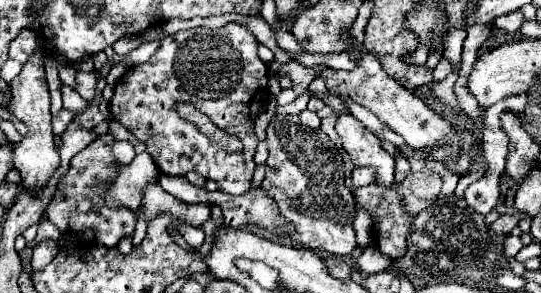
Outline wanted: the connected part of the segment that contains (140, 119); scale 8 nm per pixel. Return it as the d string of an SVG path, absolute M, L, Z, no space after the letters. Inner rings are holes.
M227 23L221 29L199 27L199 29L173 33L169 37L161 39L159 49L147 63L133 65L125 71L125 75L115 85L115 95L109 103L109 109L123 127L127 127L141 143L147 145L147 153L157 161L157 167L161 169L161 173L187 175L189 171L197 171L205 179L213 179L221 191L231 193L231 195L243 195L249 189L251 177L255 171L253 155L257 149L257 137L253 133L253 125L255 125L255 121L263 109L263 103L269 95L267 93L267 81L269 81L267 65L259 59L257 45L259 45L257 39L245 27L241 27L237 23ZM175 101L195 103L197 109L201 109L205 115L209 115L217 127L239 137L241 143L245 145L245 151L229 155L229 153L217 149L215 145L211 145L209 139L197 127L183 121L175 113Z

